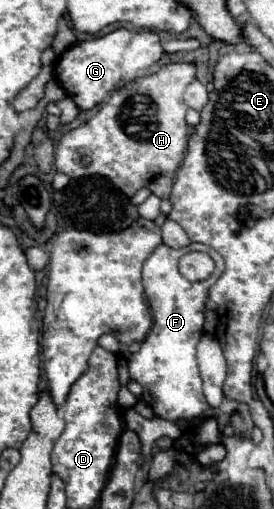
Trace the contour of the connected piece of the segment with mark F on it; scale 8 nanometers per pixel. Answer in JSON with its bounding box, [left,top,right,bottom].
[128,243,224,421]

